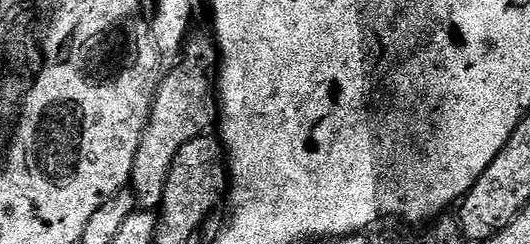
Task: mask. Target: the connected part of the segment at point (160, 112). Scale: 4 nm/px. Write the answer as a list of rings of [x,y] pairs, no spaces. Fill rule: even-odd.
[[[207,33],[195,34],[185,41],[176,65],[159,79],[148,123],[142,132],[138,152],[134,152],[130,189],[136,198],[137,207],[141,210],[152,212],[159,207],[166,192],[166,176],[170,176],[170,164],[174,164],[178,148],[201,137],[211,122],[213,125],[218,112],[213,78],[218,66],[218,47]]]

